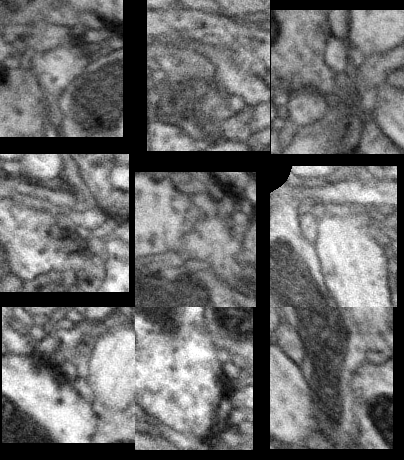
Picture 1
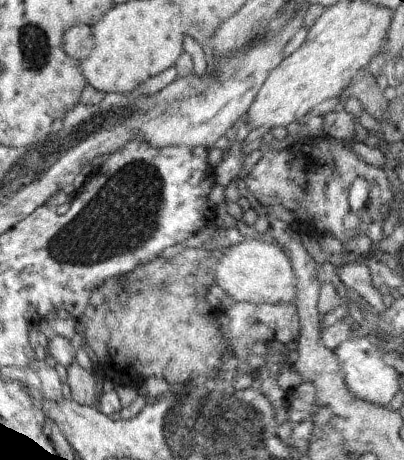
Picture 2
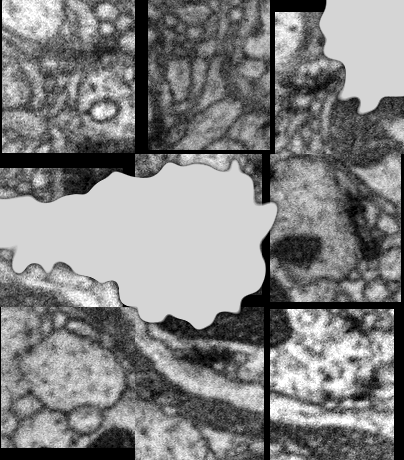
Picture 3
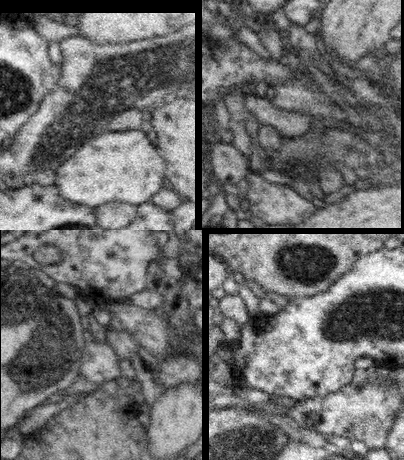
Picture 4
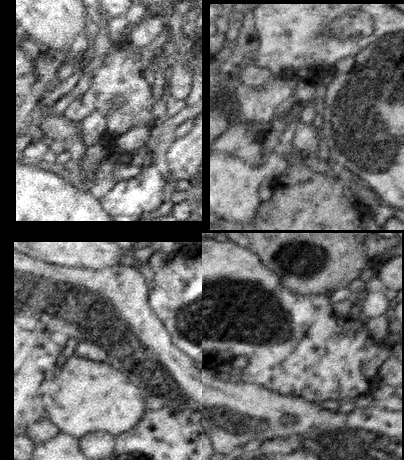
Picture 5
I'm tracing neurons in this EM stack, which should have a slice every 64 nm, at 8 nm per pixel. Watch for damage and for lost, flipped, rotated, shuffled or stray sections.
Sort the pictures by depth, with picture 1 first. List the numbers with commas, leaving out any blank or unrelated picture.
1, 4, 5, 3, 2

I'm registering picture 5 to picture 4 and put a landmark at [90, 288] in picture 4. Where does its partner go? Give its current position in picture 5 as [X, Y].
[318, 63]

